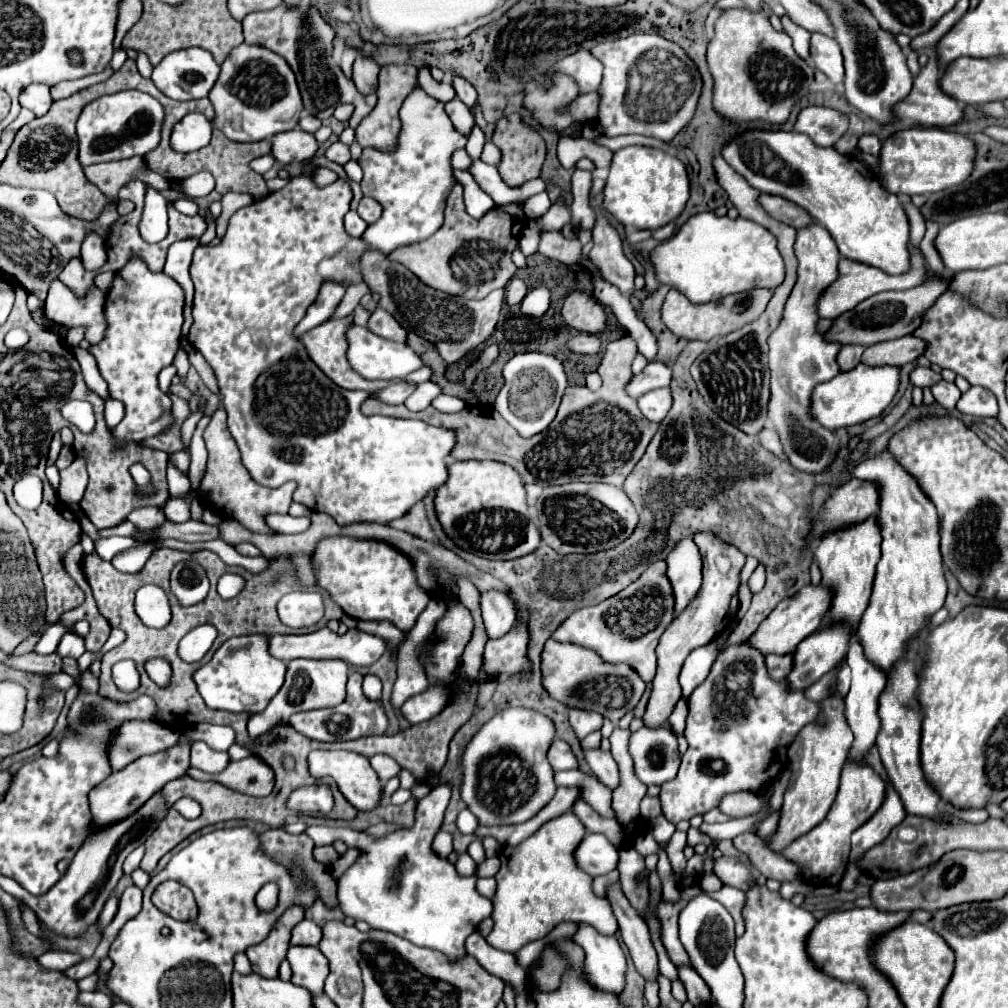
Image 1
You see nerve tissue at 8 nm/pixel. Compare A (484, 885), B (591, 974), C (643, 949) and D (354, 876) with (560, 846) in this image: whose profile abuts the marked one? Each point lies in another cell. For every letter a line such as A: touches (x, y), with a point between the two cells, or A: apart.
A: touches (496, 886)
B: touches (595, 928)
C: touches (612, 913)
D: touches (492, 907)

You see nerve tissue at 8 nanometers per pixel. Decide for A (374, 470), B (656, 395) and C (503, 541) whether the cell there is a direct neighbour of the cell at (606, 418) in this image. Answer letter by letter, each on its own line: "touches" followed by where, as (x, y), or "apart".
A: touches (414, 418)
B: touches (643, 414)
C: touches (503, 463)

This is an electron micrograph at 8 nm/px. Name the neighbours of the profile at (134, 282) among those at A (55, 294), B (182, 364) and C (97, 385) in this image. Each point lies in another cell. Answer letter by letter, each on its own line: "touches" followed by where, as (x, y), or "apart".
A: touches (106, 322)
B: touches (175, 354)
C: touches (100, 372)

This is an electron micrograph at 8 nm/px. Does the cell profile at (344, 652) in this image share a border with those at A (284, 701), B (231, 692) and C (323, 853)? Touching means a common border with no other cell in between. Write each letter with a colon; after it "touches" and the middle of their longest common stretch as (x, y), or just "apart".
A: touches (322, 658)
B: touches (271, 654)
C: apart

